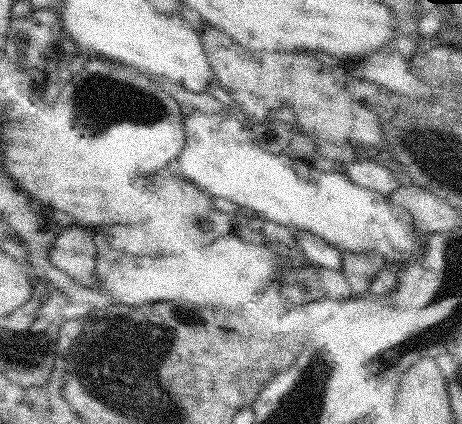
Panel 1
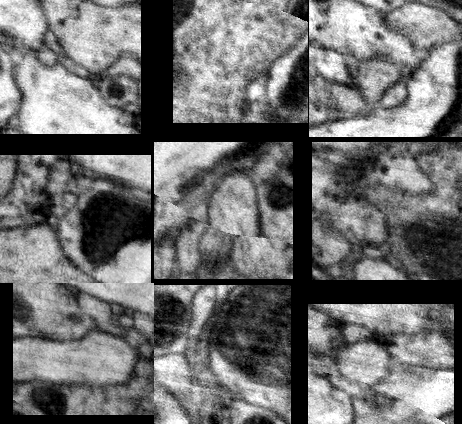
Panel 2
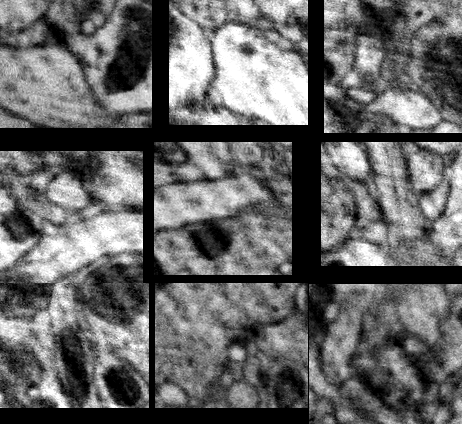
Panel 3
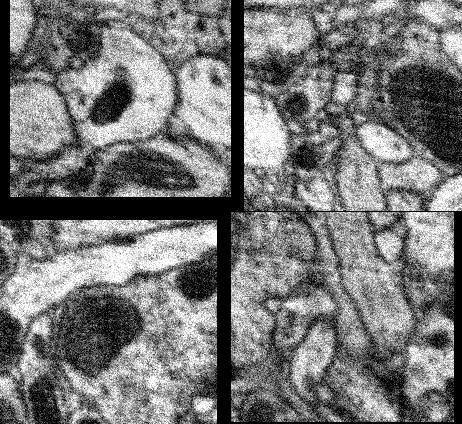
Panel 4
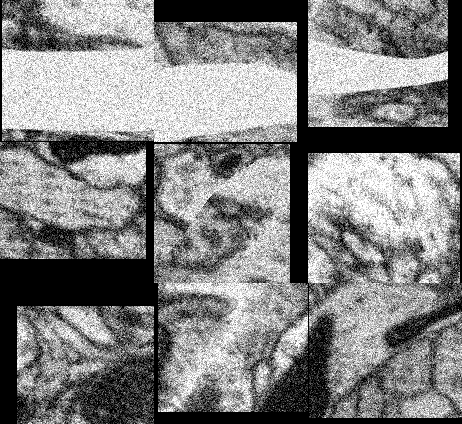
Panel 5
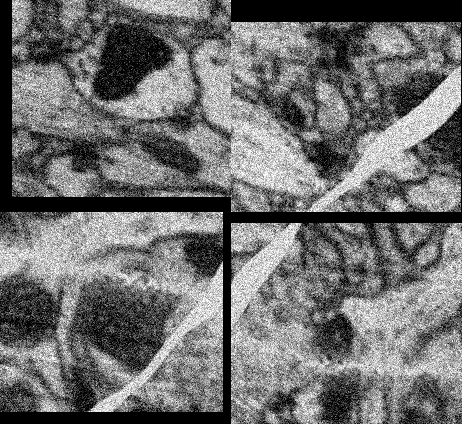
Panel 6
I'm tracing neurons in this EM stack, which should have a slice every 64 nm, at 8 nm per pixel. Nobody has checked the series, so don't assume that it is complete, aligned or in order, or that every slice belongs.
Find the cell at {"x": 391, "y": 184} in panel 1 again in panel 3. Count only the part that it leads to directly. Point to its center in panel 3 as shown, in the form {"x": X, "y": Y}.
{"x": 412, "y": 109}

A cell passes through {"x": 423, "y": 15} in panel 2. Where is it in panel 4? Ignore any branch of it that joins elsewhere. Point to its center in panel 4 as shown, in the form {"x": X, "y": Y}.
{"x": 418, "y": 174}

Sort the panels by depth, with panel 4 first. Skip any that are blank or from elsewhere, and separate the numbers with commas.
4, 3, 6, 2, 1, 5

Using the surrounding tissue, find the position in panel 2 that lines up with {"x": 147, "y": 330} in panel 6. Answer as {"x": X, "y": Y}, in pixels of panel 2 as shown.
{"x": 275, "y": 341}

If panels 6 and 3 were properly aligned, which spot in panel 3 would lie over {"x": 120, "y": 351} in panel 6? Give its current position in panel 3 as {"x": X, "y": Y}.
{"x": 110, "y": 318}

